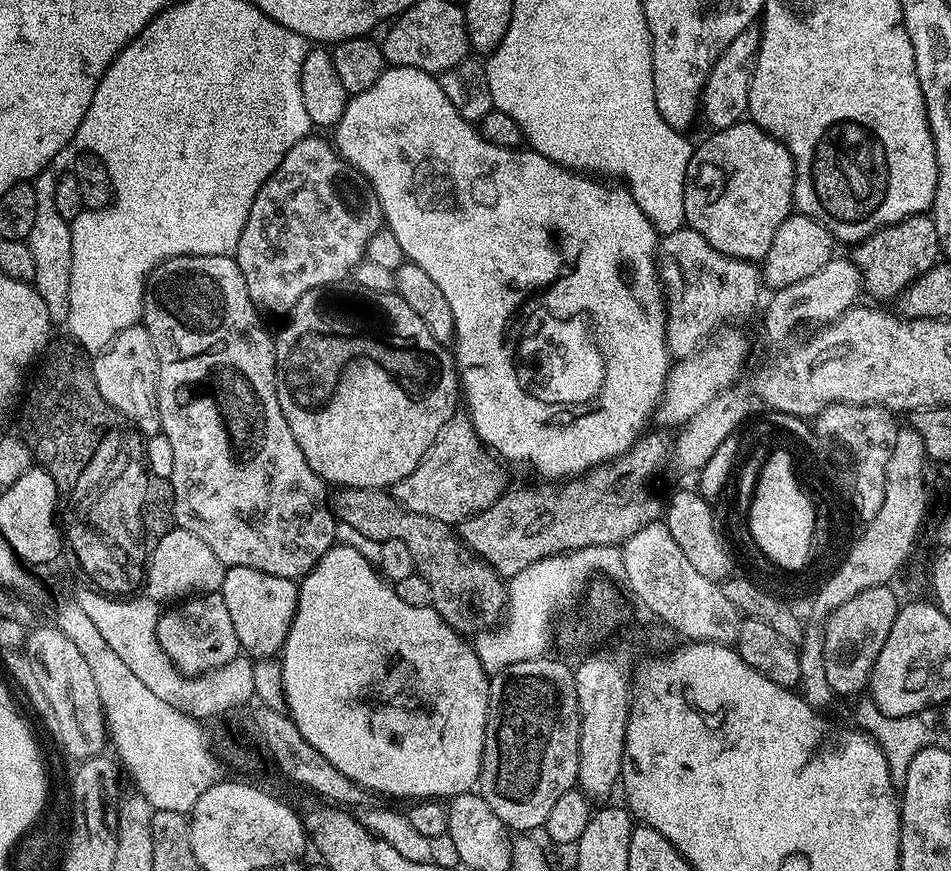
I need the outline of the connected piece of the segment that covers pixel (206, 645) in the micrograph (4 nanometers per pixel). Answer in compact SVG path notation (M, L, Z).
M219 592L189 598L161 611L157 636L162 650L185 674L214 670L215 667L226 664L242 652L238 634L234 634L230 610L226 610L226 602Z

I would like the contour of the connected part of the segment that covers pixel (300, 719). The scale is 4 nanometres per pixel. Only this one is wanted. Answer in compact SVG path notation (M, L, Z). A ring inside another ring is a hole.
M337 542L298 584L296 617L292 620L282 649L287 713L298 726L302 738L306 738L306 742L310 742L310 746L314 746L318 754L330 758L330 762L334 762L334 766L338 766L338 770L342 770L346 778L350 778L369 793L382 792L386 796L401 796L402 799L408 800L407 802L428 802L433 798L451 798L463 792L471 792L477 787L480 779L490 676L485 672L482 662L478 662L475 647L464 640L467 639L461 633L455 632L438 615L435 608L419 608L402 602L395 587L374 571L373 561L358 554L358 550L354 550L348 544Z

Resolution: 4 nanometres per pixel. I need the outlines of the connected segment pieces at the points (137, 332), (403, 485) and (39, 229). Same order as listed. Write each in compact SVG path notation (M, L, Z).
M143 323L135 324L119 332L110 341L108 347L91 361L91 366L94 382L98 382L98 390L107 404L114 406L114 410L118 410L126 419L132 421L136 431L145 437L161 435L160 411L158 410L158 378L160 377L158 354L154 350L152 336L144 329Z
M457 414L442 426L442 430L438 430L438 438L430 450L426 450L416 469L396 483L394 495L406 510L414 510L414 514L459 526L474 514L494 506L509 487L507 474L496 468L496 463L497 457L480 439L471 418Z
M45 170L36 177L34 187L38 198L38 210L34 210L34 227L30 229L27 246L30 254L34 254L34 278L32 284L36 293L46 302L46 310L53 322L64 322L70 310L70 234L69 221L58 214L58 206L54 206L54 186L57 173Z

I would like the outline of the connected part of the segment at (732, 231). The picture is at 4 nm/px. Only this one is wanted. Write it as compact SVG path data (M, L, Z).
M751 122L718 128L711 134L713 136L695 145L688 163L684 183L684 223L702 234L702 238L706 238L706 242L710 242L710 246L723 256L735 260L763 261L770 250L770 242L774 242L774 234L778 234L778 226L782 226L786 217L794 212L792 195L796 175L790 150Z

